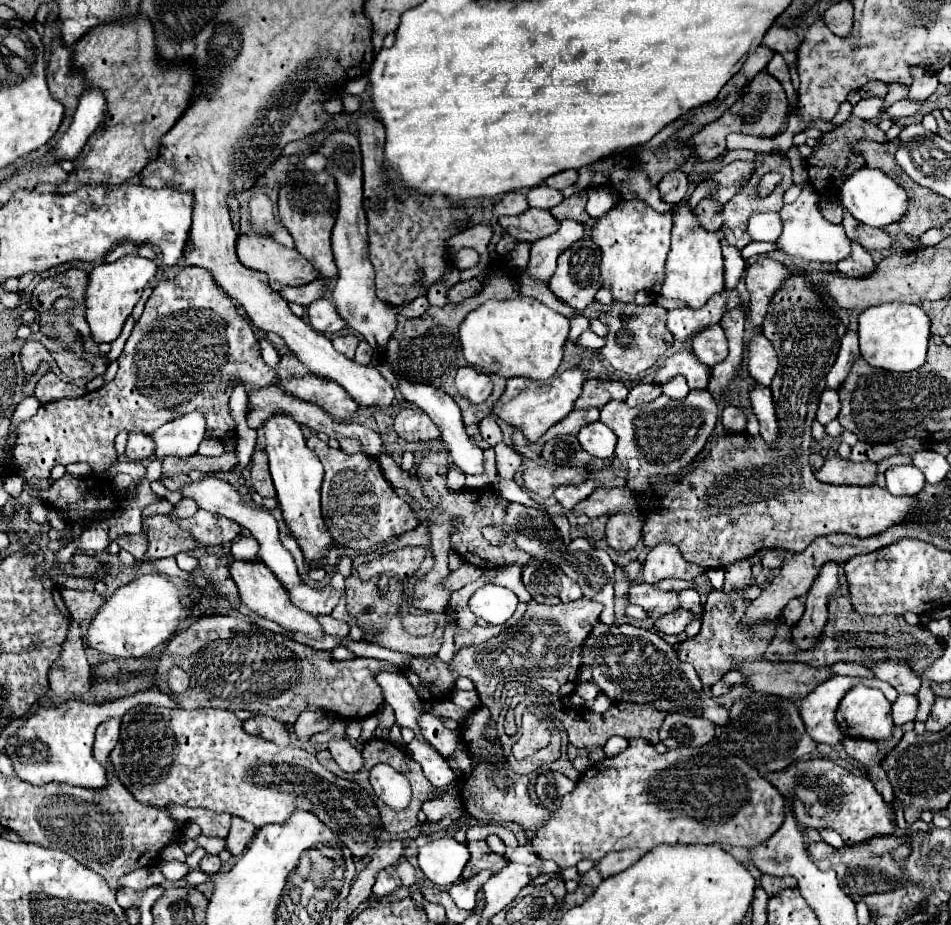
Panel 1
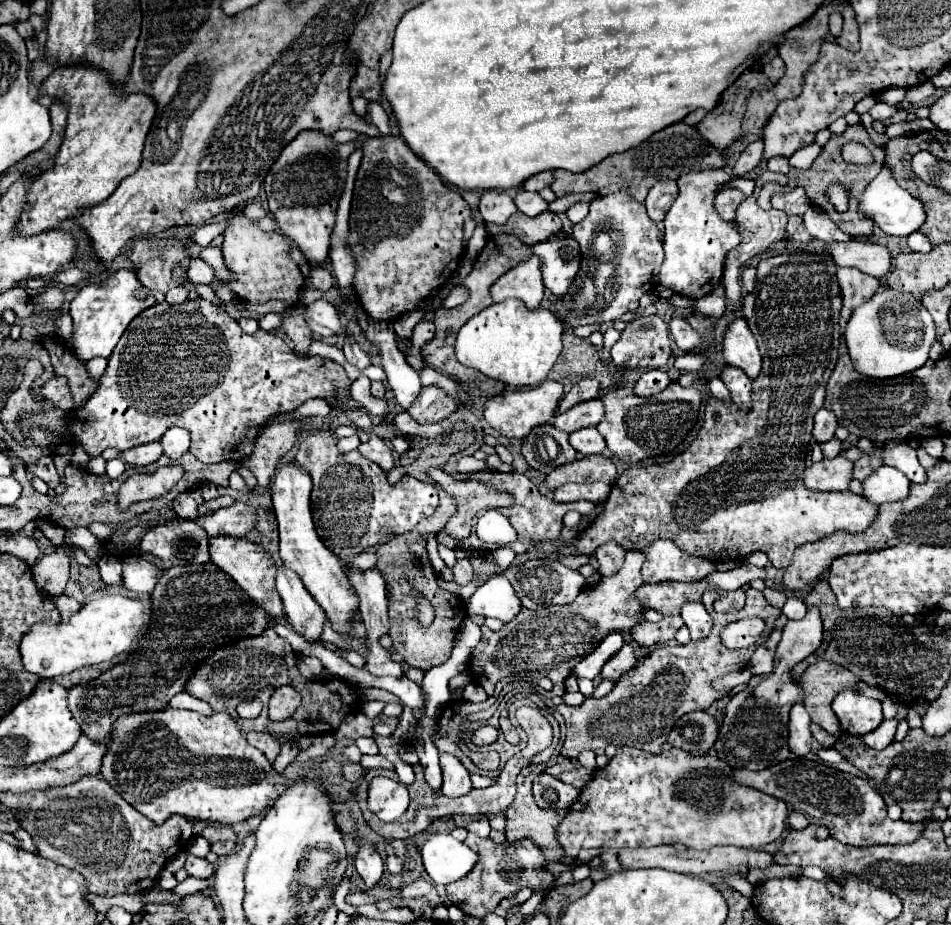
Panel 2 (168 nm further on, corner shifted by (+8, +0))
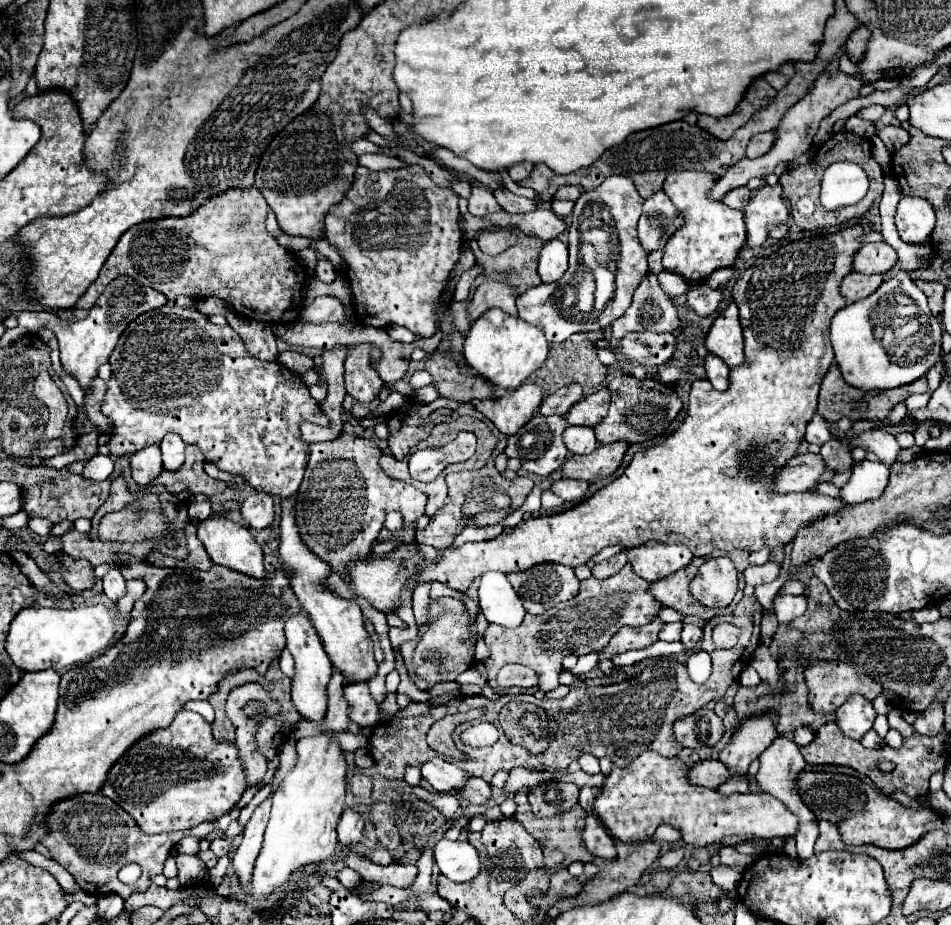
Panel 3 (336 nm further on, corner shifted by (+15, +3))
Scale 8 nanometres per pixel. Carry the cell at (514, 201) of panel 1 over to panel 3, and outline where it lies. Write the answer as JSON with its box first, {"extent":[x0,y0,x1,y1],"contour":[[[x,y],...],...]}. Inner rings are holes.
{"extent":[469,187,501,217],"contour":[[[473,187],[471,199],[469,199],[469,213],[475,217],[485,217],[487,213],[501,211],[497,199],[487,187]]]}

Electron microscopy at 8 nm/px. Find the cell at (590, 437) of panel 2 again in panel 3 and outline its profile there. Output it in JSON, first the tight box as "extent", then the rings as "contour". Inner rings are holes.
{"extent":[563,425,597,455],"contour":[[[569,425],[565,431],[563,431],[563,441],[567,445],[567,449],[575,455],[585,455],[585,453],[591,453],[597,449],[597,439],[595,439],[595,433],[591,427],[575,427],[575,425]]]}

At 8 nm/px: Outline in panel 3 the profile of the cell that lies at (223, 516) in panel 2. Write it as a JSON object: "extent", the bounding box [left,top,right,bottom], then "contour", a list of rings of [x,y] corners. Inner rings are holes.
{"extent":[241,493,273,529],"contour":[[[267,493],[249,495],[241,505],[241,517],[249,521],[249,529],[263,529],[273,523],[273,499]]]}

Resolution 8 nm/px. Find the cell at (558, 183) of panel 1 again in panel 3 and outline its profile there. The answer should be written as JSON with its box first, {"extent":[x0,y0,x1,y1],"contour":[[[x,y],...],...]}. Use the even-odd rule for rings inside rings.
{"extent":[509,163,533,183],"contour":[[[521,163],[521,165],[513,165],[509,167],[509,177],[515,181],[515,183],[521,183],[523,179],[527,179],[533,171],[533,165],[531,163]]]}

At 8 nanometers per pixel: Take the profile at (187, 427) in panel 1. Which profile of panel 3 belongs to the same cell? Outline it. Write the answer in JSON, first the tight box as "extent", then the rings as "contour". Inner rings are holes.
{"extent":[161,433,185,471],"contour":[[[175,433],[165,435],[165,439],[161,441],[161,453],[163,453],[165,469],[175,471],[175,469],[181,467],[181,463],[185,461],[183,449],[185,449],[185,443],[183,443],[183,439],[179,435],[175,435]]]}

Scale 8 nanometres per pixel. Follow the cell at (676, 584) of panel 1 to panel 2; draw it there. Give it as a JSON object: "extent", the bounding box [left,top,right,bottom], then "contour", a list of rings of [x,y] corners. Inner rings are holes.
{"extent":[706,564,768,590],"contour":[[[742,564],[734,570],[728,570],[728,572],[712,572],[710,576],[706,576],[706,582],[708,584],[714,584],[718,586],[720,590],[738,590],[740,586],[756,580],[756,578],[762,578],[766,580],[768,574],[766,574],[766,568],[756,568],[756,566],[750,566],[750,564]]]}

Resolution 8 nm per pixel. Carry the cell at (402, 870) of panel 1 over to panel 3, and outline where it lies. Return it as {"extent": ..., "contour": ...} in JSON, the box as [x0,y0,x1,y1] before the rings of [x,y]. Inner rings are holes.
{"extent":[367,847,393,865],"contour":[[[385,847],[367,851],[367,857],[369,857],[373,863],[379,863],[379,865],[391,865],[391,863],[393,863],[393,855],[391,855]]]}

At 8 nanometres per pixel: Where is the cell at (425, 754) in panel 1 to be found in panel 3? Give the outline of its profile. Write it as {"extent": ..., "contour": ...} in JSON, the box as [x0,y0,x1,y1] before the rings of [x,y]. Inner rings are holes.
{"extent":[421,757,469,791],"contour":[[[435,757],[427,763],[421,765],[421,773],[423,773],[423,779],[435,789],[435,791],[455,791],[457,787],[463,787],[465,779],[469,777],[469,773],[465,773],[463,769],[455,767],[453,763],[441,759],[441,757]]]}

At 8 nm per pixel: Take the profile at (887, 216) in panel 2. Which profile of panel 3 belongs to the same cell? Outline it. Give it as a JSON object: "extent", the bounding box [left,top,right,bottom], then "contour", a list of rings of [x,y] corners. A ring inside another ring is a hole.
{"extent":[895,197,935,243],"contour":[[[901,197],[895,211],[895,227],[905,243],[929,241],[935,227],[933,207],[921,197]]]}

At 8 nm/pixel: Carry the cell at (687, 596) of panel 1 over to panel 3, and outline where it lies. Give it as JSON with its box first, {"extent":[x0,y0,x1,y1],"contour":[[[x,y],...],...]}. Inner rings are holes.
{"extent":[681,623,703,651],"contour":[[[683,623],[683,633],[681,633],[681,643],[687,647],[687,651],[697,651],[697,643],[701,639],[703,631],[699,625],[693,623]]]}

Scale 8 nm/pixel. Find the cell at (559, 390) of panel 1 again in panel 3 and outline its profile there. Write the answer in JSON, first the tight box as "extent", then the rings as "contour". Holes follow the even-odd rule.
{"extent":[473,383,545,435],"contour":[[[523,383],[515,391],[497,399],[473,401],[473,407],[481,411],[503,435],[515,435],[539,409],[545,389],[537,383]]]}

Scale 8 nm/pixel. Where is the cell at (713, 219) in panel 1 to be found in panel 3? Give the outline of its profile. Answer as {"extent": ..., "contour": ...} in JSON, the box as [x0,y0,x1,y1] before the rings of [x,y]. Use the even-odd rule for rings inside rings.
{"extent":[721,187,753,209],"contour":[[[737,187],[737,189],[731,189],[729,195],[725,195],[721,201],[731,207],[731,209],[743,209],[745,203],[753,197],[753,193],[747,189],[747,187]]]}

